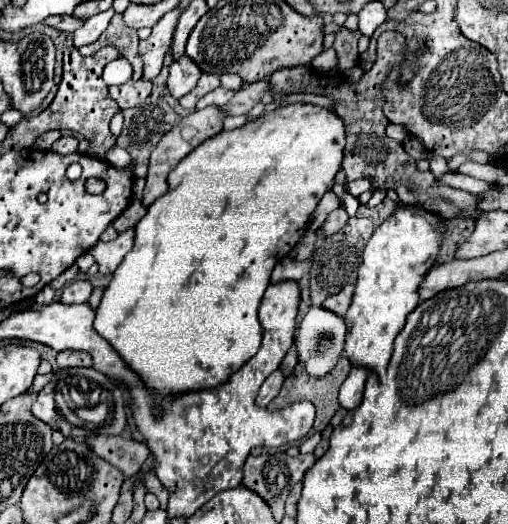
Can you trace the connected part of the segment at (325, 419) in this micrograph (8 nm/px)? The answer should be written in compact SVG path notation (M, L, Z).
M341 356L337 366L321 378L307 374L303 364L299 362L291 370L291 374L287 376L279 396L267 408L277 410L277 408L283 408L283 406L287 406L295 400L309 400L317 408L317 418L315 418L315 424L313 424L313 432L323 432L325 426L329 424L329 420L333 418L333 414L339 410L337 394L339 394L341 384L345 382L349 370L351 370L351 364L345 356Z

